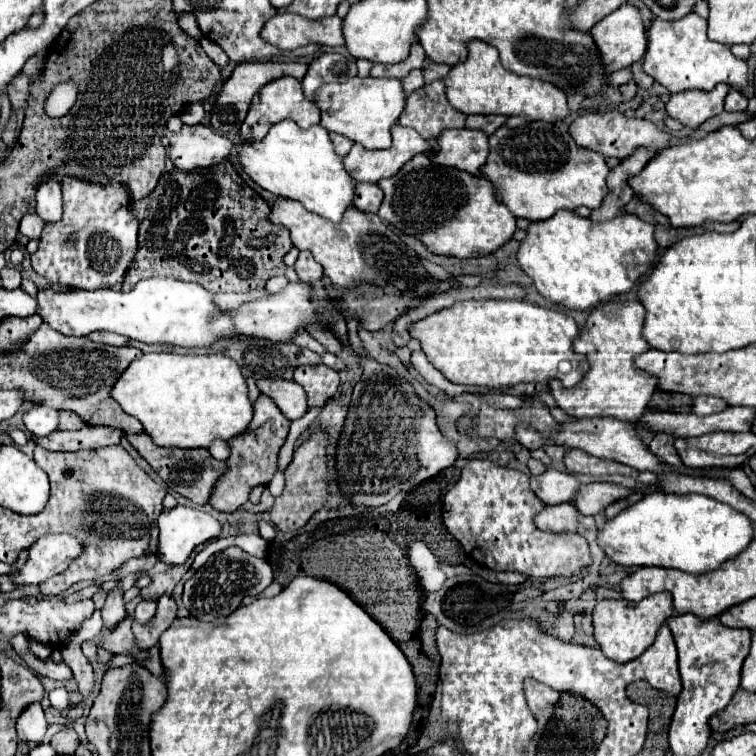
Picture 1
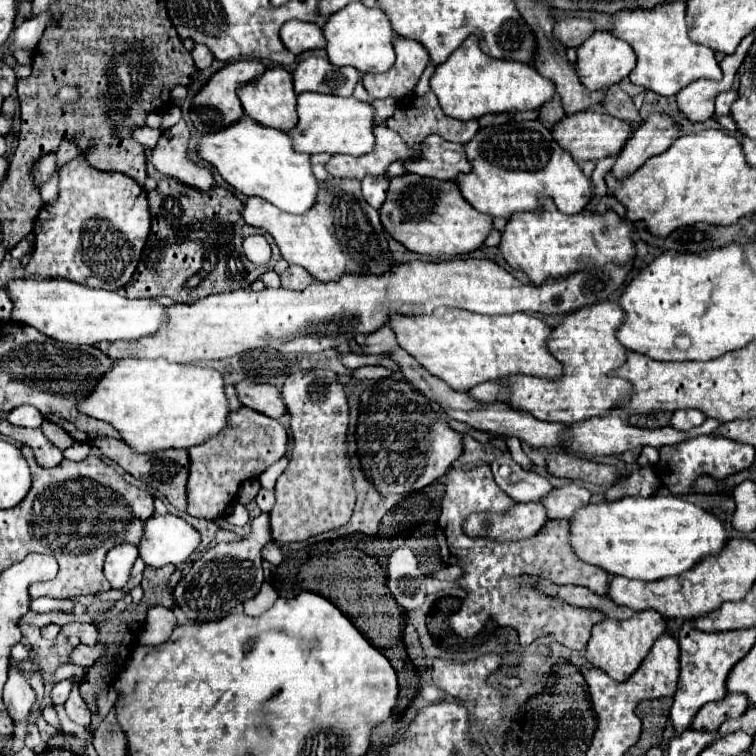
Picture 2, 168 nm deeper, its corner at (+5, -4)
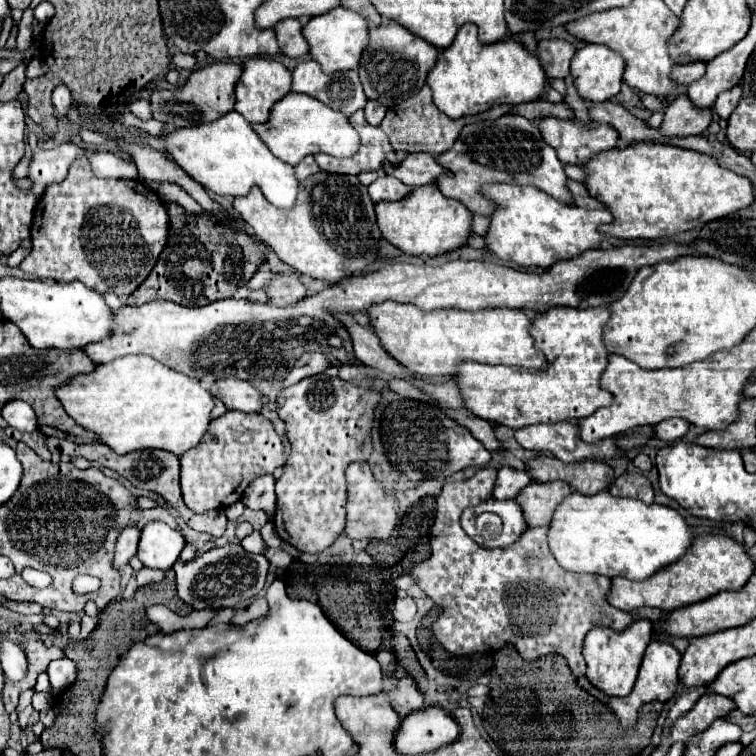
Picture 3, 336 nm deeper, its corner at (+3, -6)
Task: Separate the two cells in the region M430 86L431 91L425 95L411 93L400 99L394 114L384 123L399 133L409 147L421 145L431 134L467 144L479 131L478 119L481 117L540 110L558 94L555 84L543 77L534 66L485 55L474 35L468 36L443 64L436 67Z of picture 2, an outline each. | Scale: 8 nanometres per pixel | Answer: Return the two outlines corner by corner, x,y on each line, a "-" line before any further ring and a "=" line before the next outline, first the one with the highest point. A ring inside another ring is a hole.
474,35
468,36
443,64
436,67
430,86
444,114
463,121
478,120
486,115
540,110
558,94
555,84
534,66
485,55
=
432,91
427,92
425,95
411,93
409,96
400,99
394,114
385,121
384,125
399,133
409,147
417,144
421,145
427,139
427,136
431,136
431,134
436,134
445,137
445,140
464,145
473,139
480,129
478,120
456,120
456,118
444,114
437,96

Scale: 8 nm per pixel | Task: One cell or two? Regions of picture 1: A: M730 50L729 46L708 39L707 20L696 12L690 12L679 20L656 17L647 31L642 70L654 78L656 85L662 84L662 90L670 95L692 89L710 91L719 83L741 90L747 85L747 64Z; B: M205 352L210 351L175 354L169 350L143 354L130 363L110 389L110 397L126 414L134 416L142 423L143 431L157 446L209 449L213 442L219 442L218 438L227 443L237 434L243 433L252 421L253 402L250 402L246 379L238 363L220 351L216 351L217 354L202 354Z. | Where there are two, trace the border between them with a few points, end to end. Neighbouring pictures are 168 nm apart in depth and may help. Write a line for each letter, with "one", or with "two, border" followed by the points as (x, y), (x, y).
A: one
B: one

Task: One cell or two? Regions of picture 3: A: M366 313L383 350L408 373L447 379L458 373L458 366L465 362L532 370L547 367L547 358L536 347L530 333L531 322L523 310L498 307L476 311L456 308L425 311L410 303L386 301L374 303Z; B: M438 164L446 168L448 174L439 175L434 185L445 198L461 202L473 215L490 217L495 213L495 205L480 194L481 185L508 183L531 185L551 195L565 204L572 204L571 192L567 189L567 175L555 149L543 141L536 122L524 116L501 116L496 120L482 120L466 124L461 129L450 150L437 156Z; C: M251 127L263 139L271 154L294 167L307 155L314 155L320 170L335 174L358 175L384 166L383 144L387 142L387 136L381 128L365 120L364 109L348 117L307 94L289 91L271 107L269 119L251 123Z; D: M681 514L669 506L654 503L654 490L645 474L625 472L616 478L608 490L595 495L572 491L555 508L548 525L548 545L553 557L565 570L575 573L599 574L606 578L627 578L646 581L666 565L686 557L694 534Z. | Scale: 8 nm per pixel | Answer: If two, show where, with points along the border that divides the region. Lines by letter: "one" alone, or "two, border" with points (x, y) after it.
A: one
B: one
C: two, border (348, 117), (358, 134), (359, 147), (350, 156), (341, 158), (324, 152), (314, 155)
D: two, border (608, 490), (612, 495), (630, 496), (643, 502), (653, 503)

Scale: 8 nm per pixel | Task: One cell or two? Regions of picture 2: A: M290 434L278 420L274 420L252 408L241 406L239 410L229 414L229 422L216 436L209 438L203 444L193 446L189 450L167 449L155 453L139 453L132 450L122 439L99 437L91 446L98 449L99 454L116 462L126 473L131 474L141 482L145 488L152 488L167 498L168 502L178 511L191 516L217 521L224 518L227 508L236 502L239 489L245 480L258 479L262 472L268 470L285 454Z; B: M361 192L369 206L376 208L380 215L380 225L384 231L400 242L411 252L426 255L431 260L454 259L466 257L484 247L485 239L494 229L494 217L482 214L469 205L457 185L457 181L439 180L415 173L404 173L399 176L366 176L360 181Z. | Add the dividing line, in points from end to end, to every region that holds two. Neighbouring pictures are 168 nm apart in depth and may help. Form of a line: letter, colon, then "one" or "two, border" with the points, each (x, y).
A: two, border (188, 450), (189, 469), (186, 482), (186, 511)
B: two, border (388, 177), (385, 197), (379, 210)

